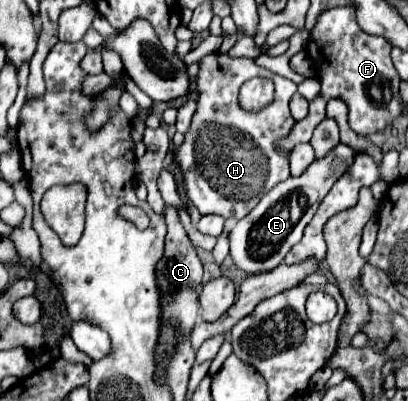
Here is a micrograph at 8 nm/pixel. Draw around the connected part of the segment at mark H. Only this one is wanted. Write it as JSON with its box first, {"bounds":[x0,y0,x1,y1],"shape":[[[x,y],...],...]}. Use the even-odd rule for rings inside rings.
{"bounds":[173,54,297,220],"shape":[[[207,54],[203,60],[199,60],[199,74],[195,76],[195,90],[197,90],[197,110],[193,114],[191,126],[185,132],[185,140],[181,146],[173,150],[173,160],[179,164],[181,170],[181,182],[187,198],[193,202],[193,206],[201,214],[219,214],[223,218],[235,218],[241,220],[247,216],[259,200],[279,182],[289,178],[289,158],[281,154],[275,146],[279,138],[287,138],[291,134],[291,126],[295,124],[289,100],[297,92],[297,86],[265,68],[255,66],[251,58],[231,58],[229,54]],[[253,76],[267,76],[275,82],[275,102],[261,110],[259,114],[245,114],[237,102],[237,94],[243,82],[247,82]]]}

